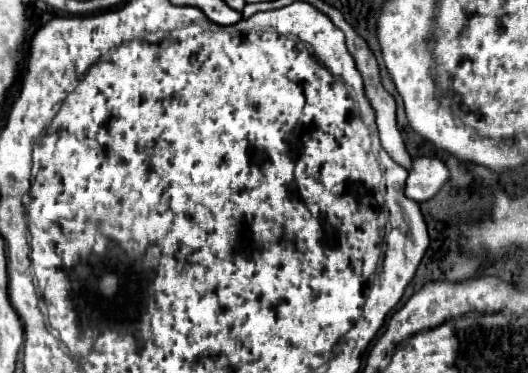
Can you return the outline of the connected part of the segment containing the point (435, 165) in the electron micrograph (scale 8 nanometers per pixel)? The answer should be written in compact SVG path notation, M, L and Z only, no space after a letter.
M430 156L412 158L404 194L416 202L430 200L448 180L448 168L442 160Z

